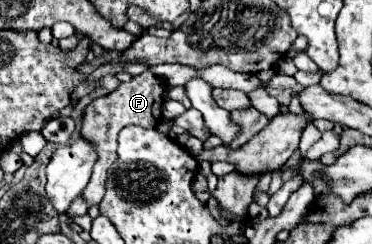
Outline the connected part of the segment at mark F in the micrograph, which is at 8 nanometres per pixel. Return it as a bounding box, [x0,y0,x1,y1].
[81,72,167,204]

